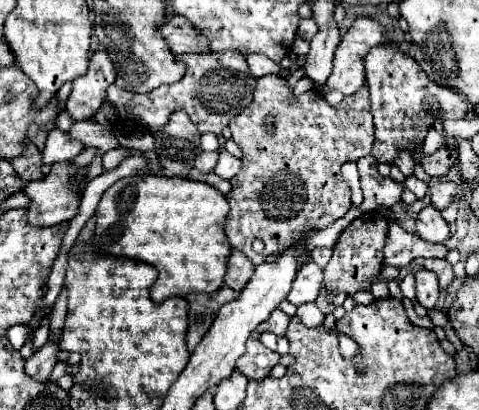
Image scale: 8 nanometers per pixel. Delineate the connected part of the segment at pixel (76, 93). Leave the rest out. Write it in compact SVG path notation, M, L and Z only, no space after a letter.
M105 51L93 53L87 75L73 81L73 89L67 101L67 113L73 117L73 121L91 119L107 99L107 87L113 81L115 67L109 55Z

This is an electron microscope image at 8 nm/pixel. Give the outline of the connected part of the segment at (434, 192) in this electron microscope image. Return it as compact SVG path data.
M437 181L437 183L431 185L429 195L431 195L431 205L433 205L435 209L443 211L443 209L447 209L447 207L455 201L457 189L455 189L455 185L449 183L449 181Z

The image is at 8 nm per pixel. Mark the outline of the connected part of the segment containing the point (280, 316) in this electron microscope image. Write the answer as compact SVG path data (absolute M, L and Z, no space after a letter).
M275 309L275 311L271 313L271 317L269 317L267 321L263 321L263 323L257 327L257 331L259 331L259 333L271 331L271 333L275 333L277 337L281 337L281 335L285 335L285 331L287 331L289 319L291 319L291 317L285 315L281 309Z

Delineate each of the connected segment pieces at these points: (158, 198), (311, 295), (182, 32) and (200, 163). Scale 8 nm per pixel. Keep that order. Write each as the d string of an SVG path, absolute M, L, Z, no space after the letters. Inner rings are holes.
M133 175L109 187L97 207L97 229L91 243L103 253L131 257L157 267L159 277L151 285L151 299L165 301L171 295L213 293L223 285L231 245L225 237L229 203L215 187L157 175Z
M313 261L305 263L295 275L295 281L293 281L293 287L291 287L287 299L293 305L303 305L303 303L315 301L319 295L319 289L321 289L321 281L323 281L323 269Z
M169 15L169 23L161 29L163 37L167 39L169 47L179 55L179 53L209 53L209 43L205 35L201 35L187 19L181 15L173 17Z
M203 151L195 159L195 169L199 173L211 173L213 167L215 167L215 163L217 163L217 159L219 159L217 151Z

